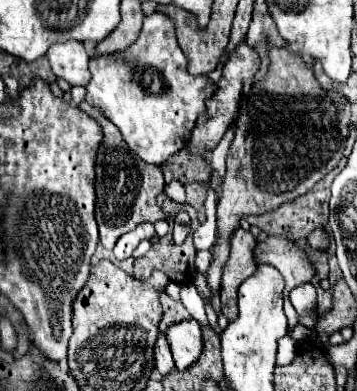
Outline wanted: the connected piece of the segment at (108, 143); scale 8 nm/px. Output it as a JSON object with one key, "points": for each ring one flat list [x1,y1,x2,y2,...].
{"points":[[83,101,79,105,79,109,83,109,87,115,91,115,93,119,99,121,99,125,103,127,105,139,97,157,97,183,95,183,95,191,97,191,97,203,95,203,95,217,97,217,97,225,99,225,99,241,105,249,113,249,115,241,127,233,133,231,139,223,155,223,159,219,167,219,167,215,159,209,157,205,157,195,163,191,165,183,163,183,163,173,159,165,149,165,143,159,137,159,137,155,133,155,133,151,129,151,127,143,121,137,121,131,93,105,89,105,87,101]]}

